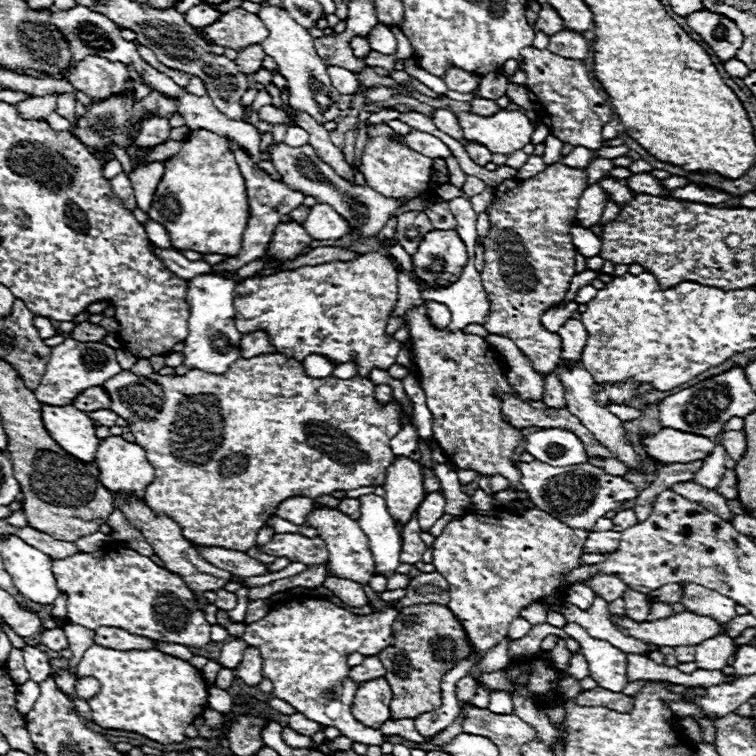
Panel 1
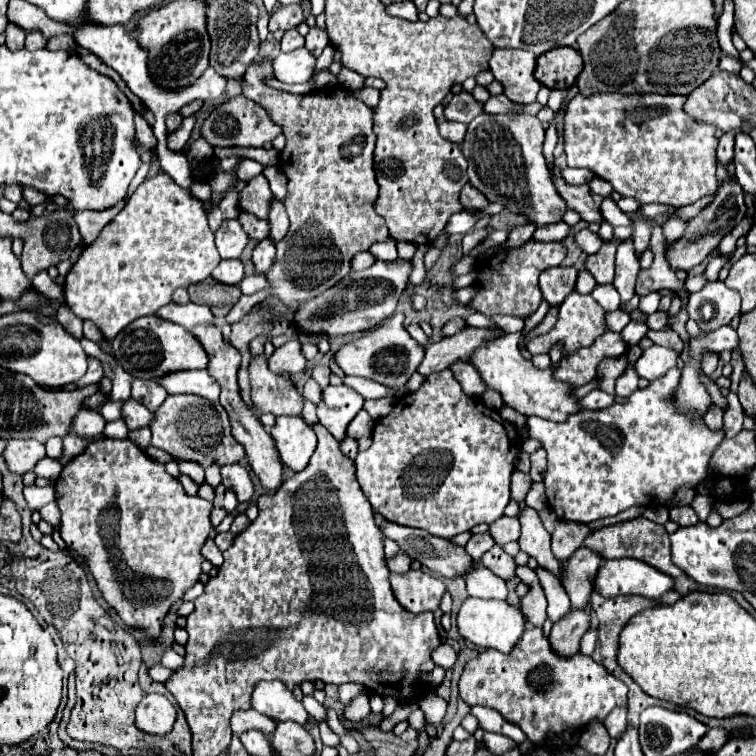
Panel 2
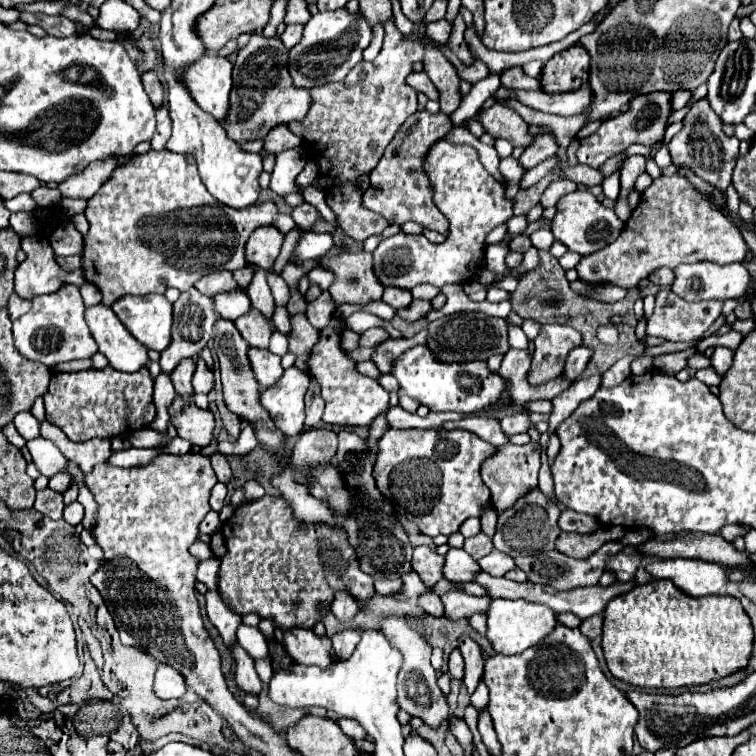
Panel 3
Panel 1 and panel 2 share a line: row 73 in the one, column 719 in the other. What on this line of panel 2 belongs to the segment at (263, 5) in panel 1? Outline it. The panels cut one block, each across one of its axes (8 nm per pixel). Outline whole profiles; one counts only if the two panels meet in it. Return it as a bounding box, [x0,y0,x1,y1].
[686,280,740,332]

